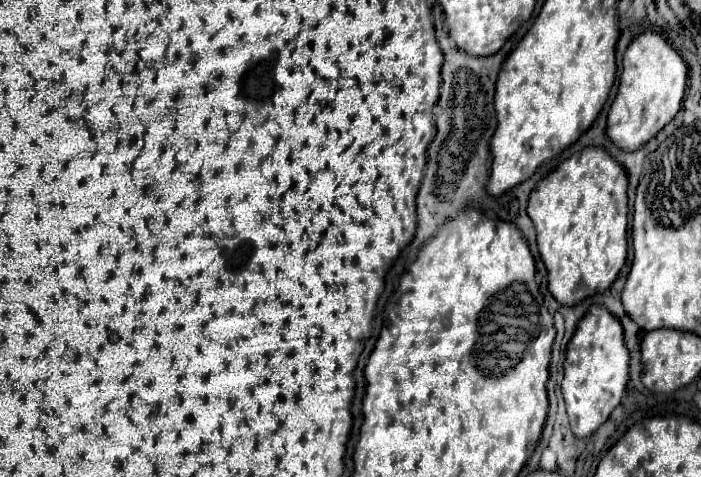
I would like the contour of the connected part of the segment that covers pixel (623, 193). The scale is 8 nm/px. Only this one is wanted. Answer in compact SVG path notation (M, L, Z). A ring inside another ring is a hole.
M584 147L538 181L528 201L528 215L538 235L538 251L548 269L548 289L562 305L606 291L626 263L628 253L628 171L602 147Z

